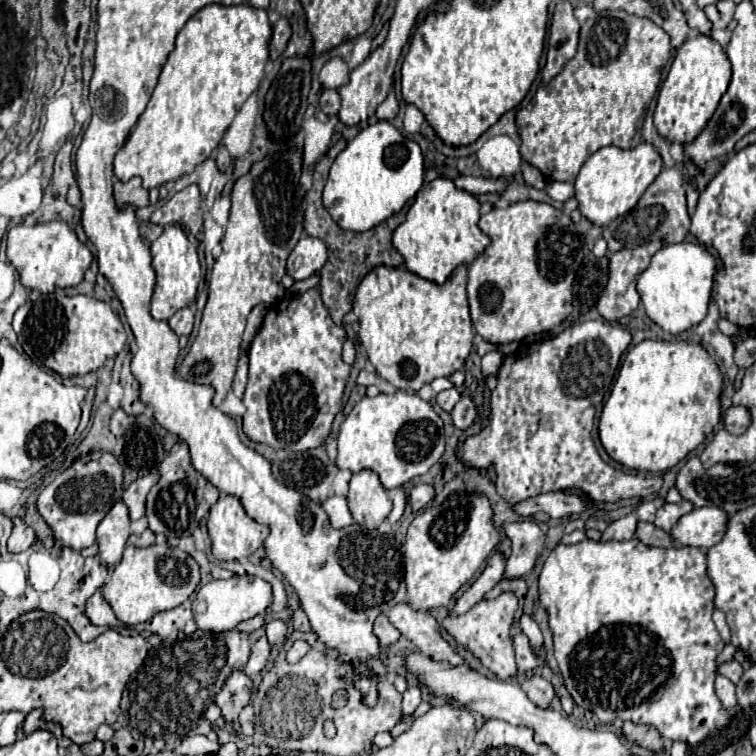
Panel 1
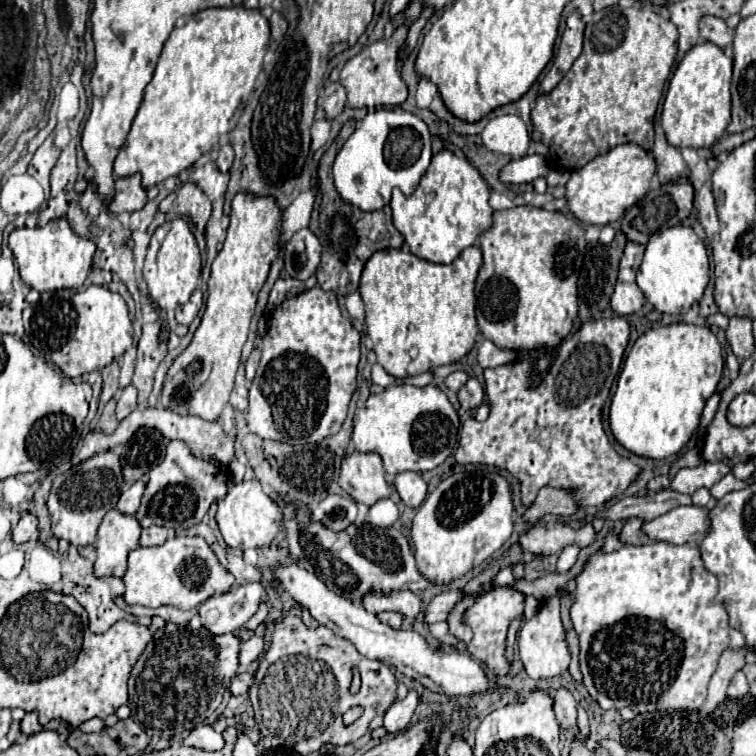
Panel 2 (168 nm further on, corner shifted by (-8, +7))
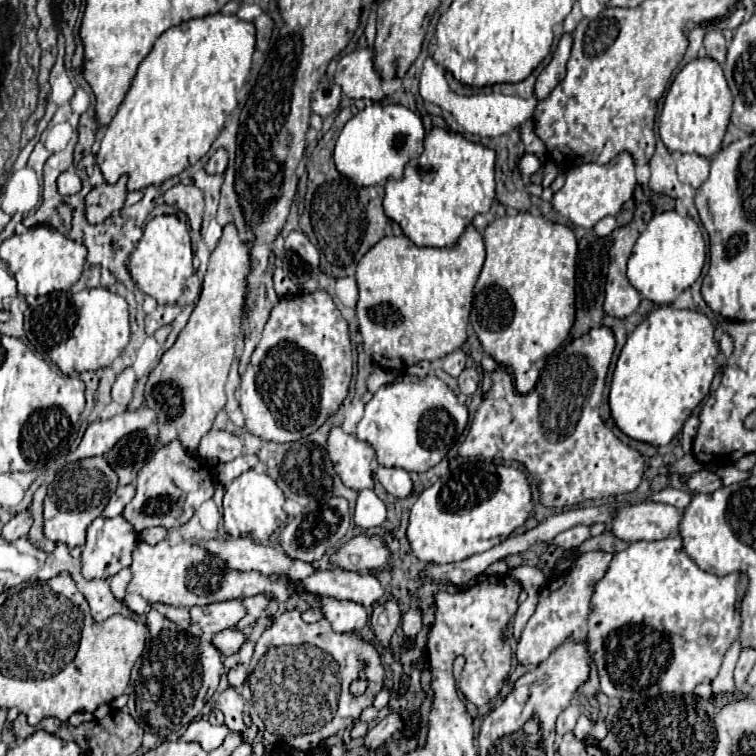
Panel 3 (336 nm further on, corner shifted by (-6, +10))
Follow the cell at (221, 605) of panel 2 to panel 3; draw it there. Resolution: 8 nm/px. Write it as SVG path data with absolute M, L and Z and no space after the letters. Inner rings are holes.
M236 598L236 600L206 604L206 606L194 606L190 614L192 620L200 624L204 634L218 634L226 628L234 628L244 618L246 608L244 602Z

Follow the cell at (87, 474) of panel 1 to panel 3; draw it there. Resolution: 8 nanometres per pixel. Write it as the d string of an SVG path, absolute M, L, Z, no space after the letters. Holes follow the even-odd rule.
M94 456L74 462L48 486L48 496L44 500L44 534L50 540L64 542L70 548L86 542L86 528L102 514L110 496L118 488L118 476L104 458L106 456Z

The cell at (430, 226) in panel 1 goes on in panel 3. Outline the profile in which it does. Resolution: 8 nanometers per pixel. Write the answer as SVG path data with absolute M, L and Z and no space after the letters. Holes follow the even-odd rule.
M434 128L426 134L424 152L406 166L402 180L388 180L384 212L400 224L416 246L448 248L458 242L474 216L486 214L494 200L494 150L464 140L460 134Z

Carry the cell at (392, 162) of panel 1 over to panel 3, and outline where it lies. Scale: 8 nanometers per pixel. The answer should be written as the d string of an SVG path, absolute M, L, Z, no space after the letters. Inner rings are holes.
M368 104L346 122L336 140L336 170L362 188L384 184L388 178L400 180L406 164L422 154L424 136L422 120L412 110L400 104Z

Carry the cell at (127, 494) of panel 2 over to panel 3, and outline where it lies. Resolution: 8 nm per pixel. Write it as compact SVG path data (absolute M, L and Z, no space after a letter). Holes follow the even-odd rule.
M136 484L120 486L120 488L114 492L114 496L110 498L110 502L108 502L108 506L104 508L102 516L104 516L104 518L112 518L112 516L122 514L124 506L134 498L134 492L136 492Z

